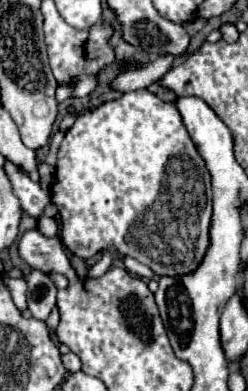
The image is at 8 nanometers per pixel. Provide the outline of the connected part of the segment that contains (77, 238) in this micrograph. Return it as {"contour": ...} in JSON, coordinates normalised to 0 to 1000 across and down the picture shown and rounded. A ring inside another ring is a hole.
{"contour":[[[552,228],[536,238],[504,238],[488,253],[431,258],[399,269],[375,284],[351,284],[310,299],[294,325],[262,340],[262,355],[238,381],[238,417],[230,417],[230,442],[222,442],[222,468],[206,473],[206,514],[230,524],[238,550],[246,550],[246,616],[254,627],[310,657],[359,662],[383,657],[391,647],[456,632],[504,657],[560,662],[560,673],[609,683],[633,708],[657,703],[762,703],[802,683],[802,662],[835,647],[835,621],[843,621],[843,586],[851,586],[851,524],[859,524],[859,488],[851,488],[851,448],[835,437],[835,422],[819,417],[819,402],[802,396],[786,366],[770,361],[730,294],[698,263],[649,258],[633,243],[601,238],[593,228]]]}

